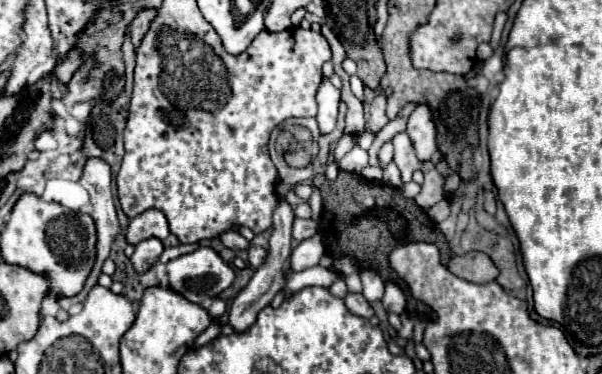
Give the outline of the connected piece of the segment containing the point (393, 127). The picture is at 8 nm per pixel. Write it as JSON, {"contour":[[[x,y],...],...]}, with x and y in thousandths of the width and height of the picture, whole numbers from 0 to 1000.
{"contour":[[[676,275],[676,281],[663,297],[663,307],[659,307],[653,324],[646,324],[646,329],[626,356],[620,388],[616,388],[613,404],[610,404],[610,409],[613,409],[613,441],[623,441],[623,436],[626,436],[626,409],[630,409],[630,398],[633,398],[633,388],[636,388],[640,377],[646,377],[656,356],[673,350],[673,334],[676,334],[676,318],[679,318],[686,286],[689,286],[689,275]]]}

